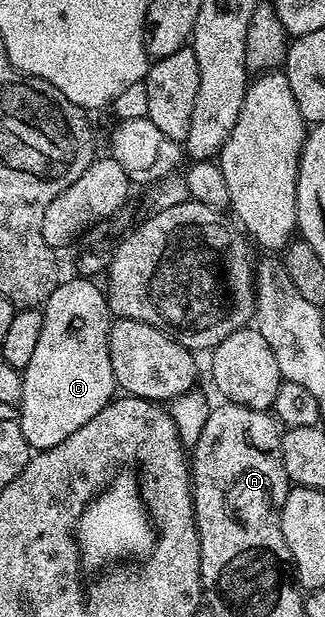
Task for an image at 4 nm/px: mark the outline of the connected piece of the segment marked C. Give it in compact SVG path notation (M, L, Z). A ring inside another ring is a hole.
M90 277L59 282L42 311L42 328L32 361L22 371L22 409L17 421L35 452L60 445L80 425L88 425L116 395L108 337L112 316L106 292Z

